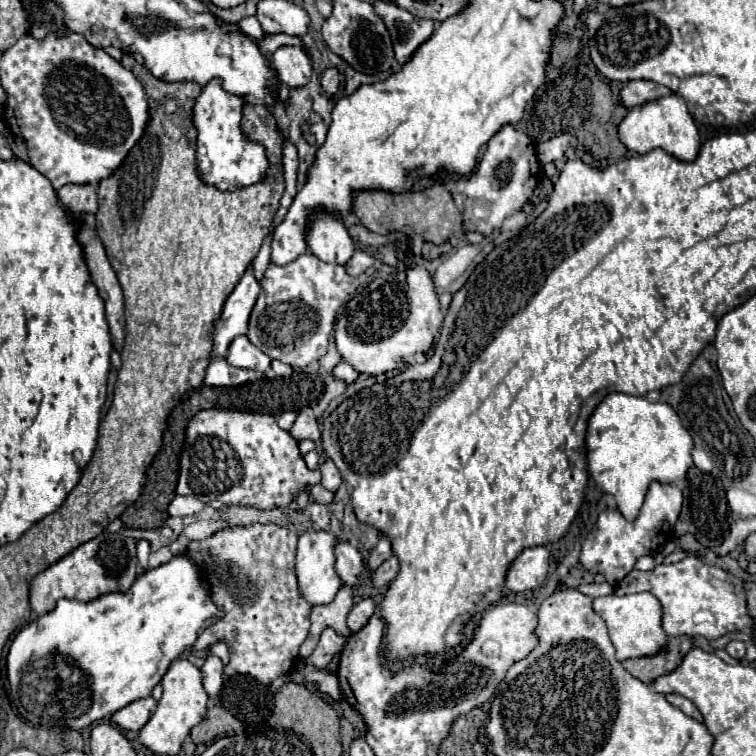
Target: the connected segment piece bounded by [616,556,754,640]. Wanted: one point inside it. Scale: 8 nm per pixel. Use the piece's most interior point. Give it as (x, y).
(699, 600)

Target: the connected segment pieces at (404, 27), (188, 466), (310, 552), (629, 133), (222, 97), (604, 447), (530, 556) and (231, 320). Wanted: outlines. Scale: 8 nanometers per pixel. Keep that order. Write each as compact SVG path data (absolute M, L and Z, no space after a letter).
M376 2L374 8L376 8L376 14L386 22L390 30L398 64L408 62L408 58L412 58L412 50L416 50L420 42L426 42L434 32L432 20L414 18L412 14L408 14L406 10L394 4Z
M212 408L198 412L186 428L176 494L196 496L208 504L220 502L270 510L288 506L302 488L316 482L320 482L320 472L306 468L298 444L270 414Z
M312 530L312 532L304 532L298 538L298 552L296 552L296 576L298 576L298 586L302 596L310 602L310 604L328 604L334 600L336 592L342 586L340 576L336 574L334 562L334 548L336 542L340 542L340 538L336 538L334 534L328 534L324 530Z
M664 96L664 98L656 98L648 104L642 106L634 106L626 118L620 122L618 126L618 134L620 134L620 142L636 154L648 154L654 148L662 148L668 154L672 154L678 160L694 160L700 152L700 134L698 128L686 108L686 102L676 96Z
M218 78L210 80L194 102L192 122L198 132L198 136L196 136L198 176L208 186L214 186L220 192L236 192L240 188L262 182L266 178L266 170L270 168L264 146L256 140L246 138L242 132L244 104L246 104L244 98L226 92Z
M608 394L594 410L588 422L586 450L588 470L596 484L612 494L626 520L636 518L648 486L656 482L678 484L692 468L694 440L682 426L676 410L666 402L648 402L642 396Z
M534 546L522 550L506 572L506 588L512 592L524 592L544 582L548 574L548 550Z
M252 266L246 268L240 282L228 296L222 316L214 326L214 356L224 356L230 342L248 332L248 316L254 308L254 302L262 290L260 280L254 276Z

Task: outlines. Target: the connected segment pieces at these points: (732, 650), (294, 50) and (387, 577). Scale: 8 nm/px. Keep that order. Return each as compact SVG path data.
M732 640L728 646L726 646L726 652L736 658L736 660L742 660L746 656L746 644L744 642L738 642L738 640Z
M280 46L272 54L272 64L278 78L290 88L298 88L310 82L312 64L308 54L300 46Z
M392 556L392 560L386 560L386 562L372 574L372 584L374 584L376 588L380 588L382 584L390 584L390 582L396 578L398 570L400 570L398 558Z

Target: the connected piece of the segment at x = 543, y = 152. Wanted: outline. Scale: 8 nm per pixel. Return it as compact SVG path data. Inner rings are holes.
M558 134L554 138L550 138L548 142L542 142L536 146L536 152L538 152L538 160L542 164L548 164L548 162L556 162L556 160L562 160L566 148L572 144L574 136L572 134Z

